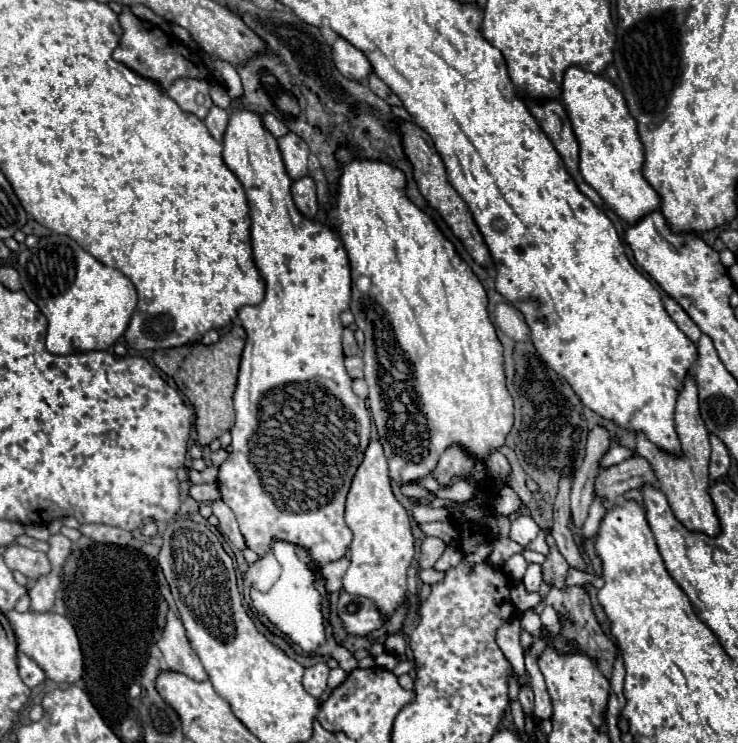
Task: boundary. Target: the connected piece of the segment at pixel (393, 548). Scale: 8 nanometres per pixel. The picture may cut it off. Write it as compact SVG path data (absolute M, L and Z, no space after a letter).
M370 440L364 452L364 460L354 474L345 507L344 520L354 532L354 540L350 546L350 566L344 576L344 590L374 600L382 610L382 616L390 616L406 594L406 572L416 550L410 516L392 492L388 460L378 440Z

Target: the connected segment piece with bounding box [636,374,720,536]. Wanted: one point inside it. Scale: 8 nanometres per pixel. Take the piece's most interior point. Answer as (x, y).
(683, 477)

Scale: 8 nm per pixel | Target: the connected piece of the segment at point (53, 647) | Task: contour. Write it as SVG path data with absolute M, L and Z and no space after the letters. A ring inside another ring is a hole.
M10 610L10 612L6 612L6 618L16 634L18 650L28 654L32 660L36 660L50 680L54 680L58 684L74 684L82 678L84 658L82 658L80 642L78 642L72 622L66 616L60 616L56 612L44 612L44 614L24 612L24 614L20 614L16 610Z

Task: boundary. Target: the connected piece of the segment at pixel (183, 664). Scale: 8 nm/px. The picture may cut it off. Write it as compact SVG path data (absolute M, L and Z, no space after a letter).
M172 610L168 612L166 628L159 635L161 636L157 637L156 645L164 656L166 666L172 672L186 674L188 678L192 678L196 682L208 680L208 674L202 668L198 654L192 650L192 644L188 642L188 636L186 636L182 622L174 616Z

